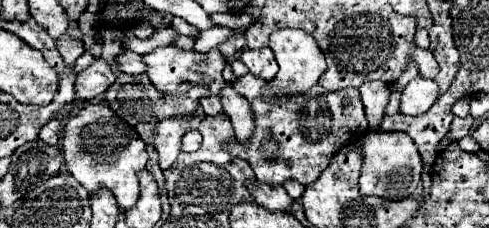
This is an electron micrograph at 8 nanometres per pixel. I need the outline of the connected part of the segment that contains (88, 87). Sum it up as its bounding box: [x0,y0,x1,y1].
[53,58,115,120]

